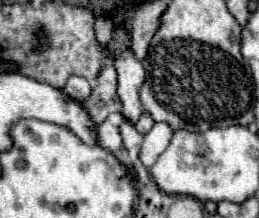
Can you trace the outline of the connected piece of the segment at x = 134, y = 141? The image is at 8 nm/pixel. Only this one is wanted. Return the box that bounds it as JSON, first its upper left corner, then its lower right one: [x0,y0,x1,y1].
[118,121,142,151]

